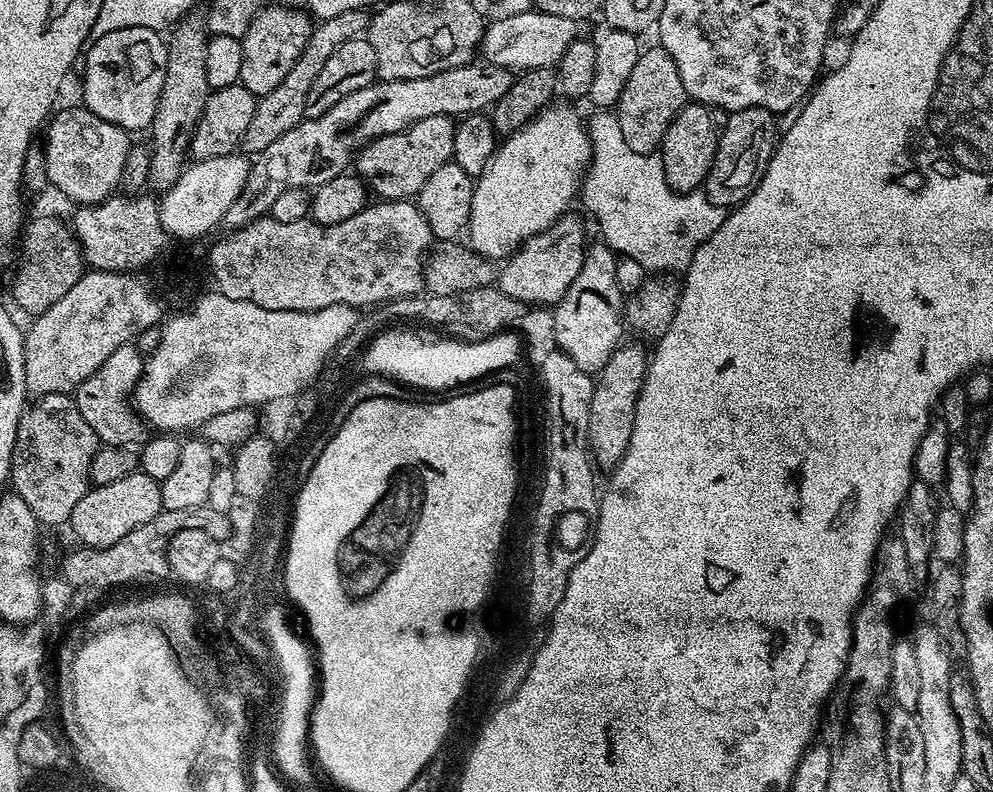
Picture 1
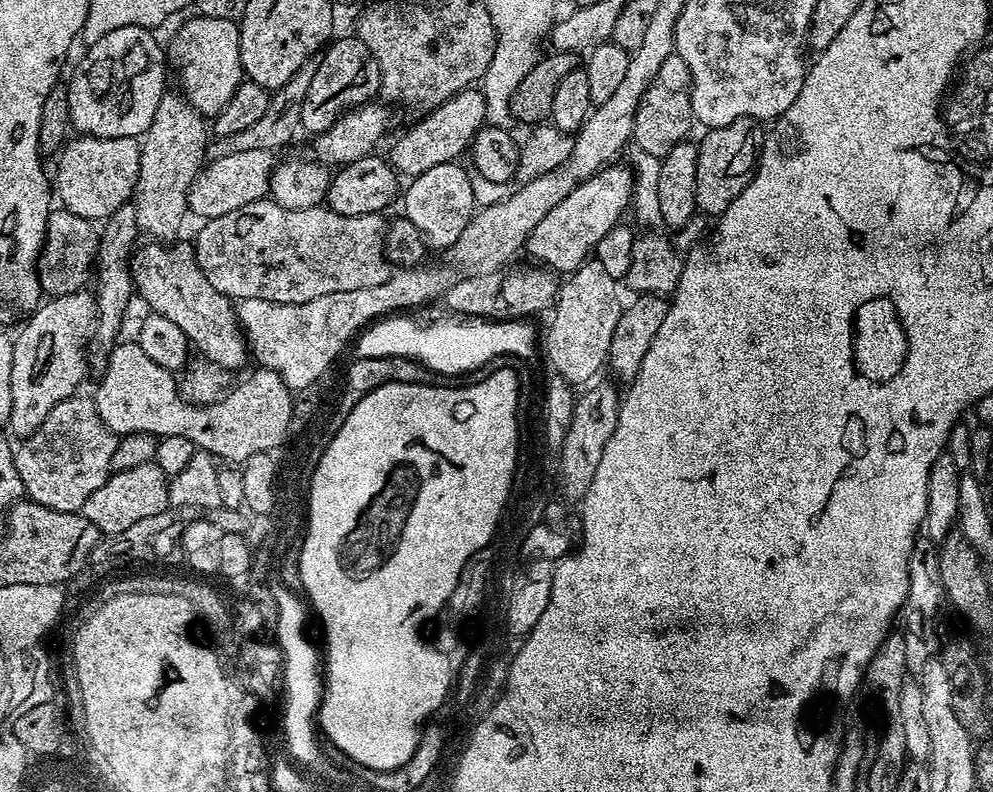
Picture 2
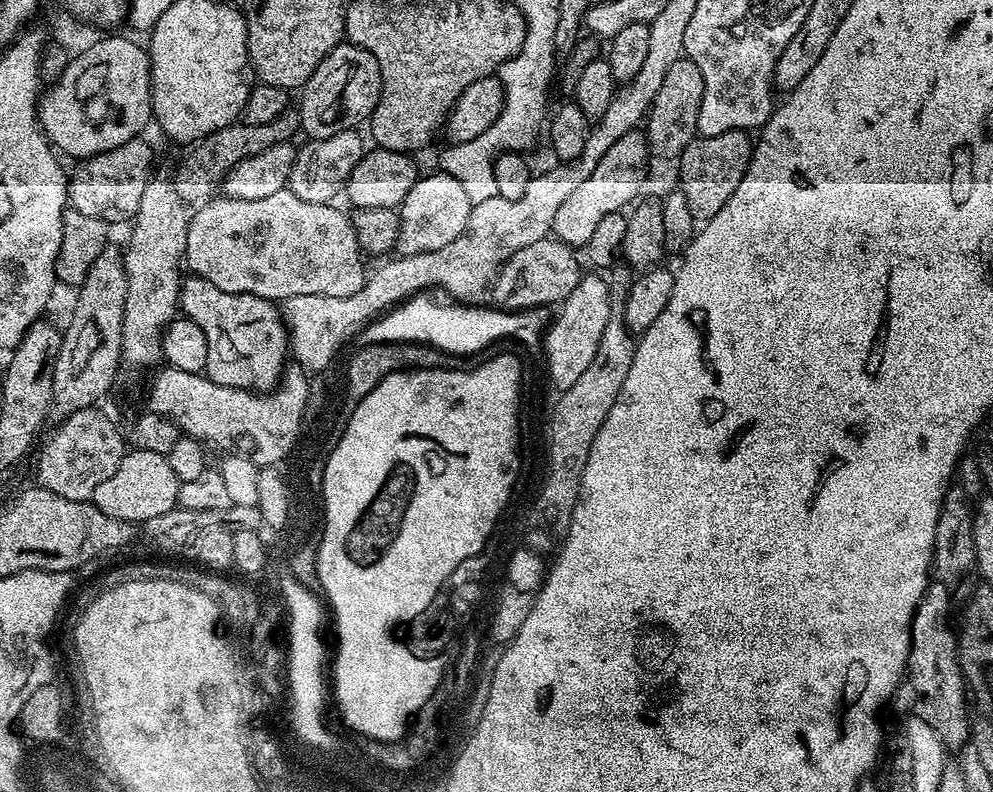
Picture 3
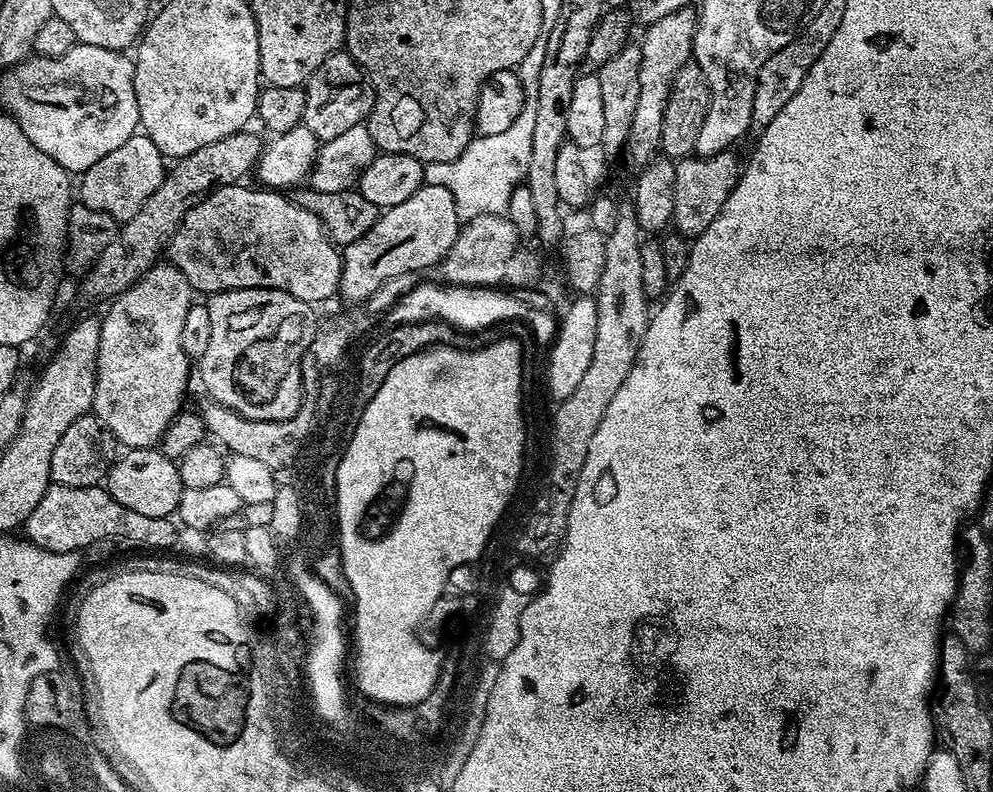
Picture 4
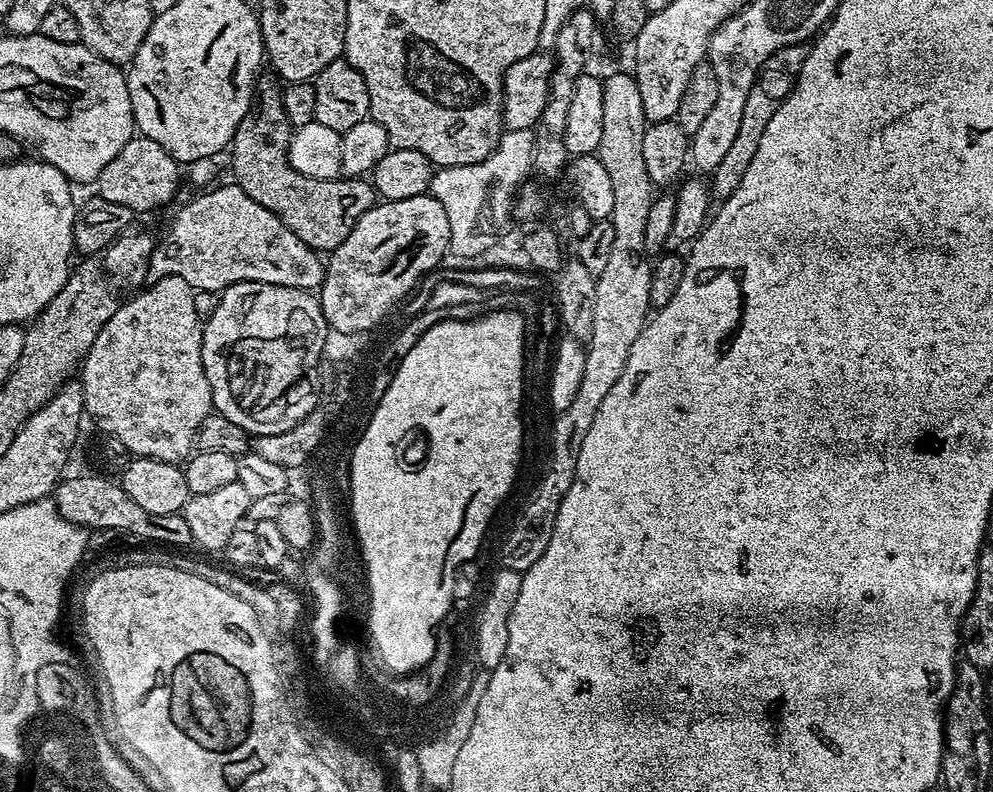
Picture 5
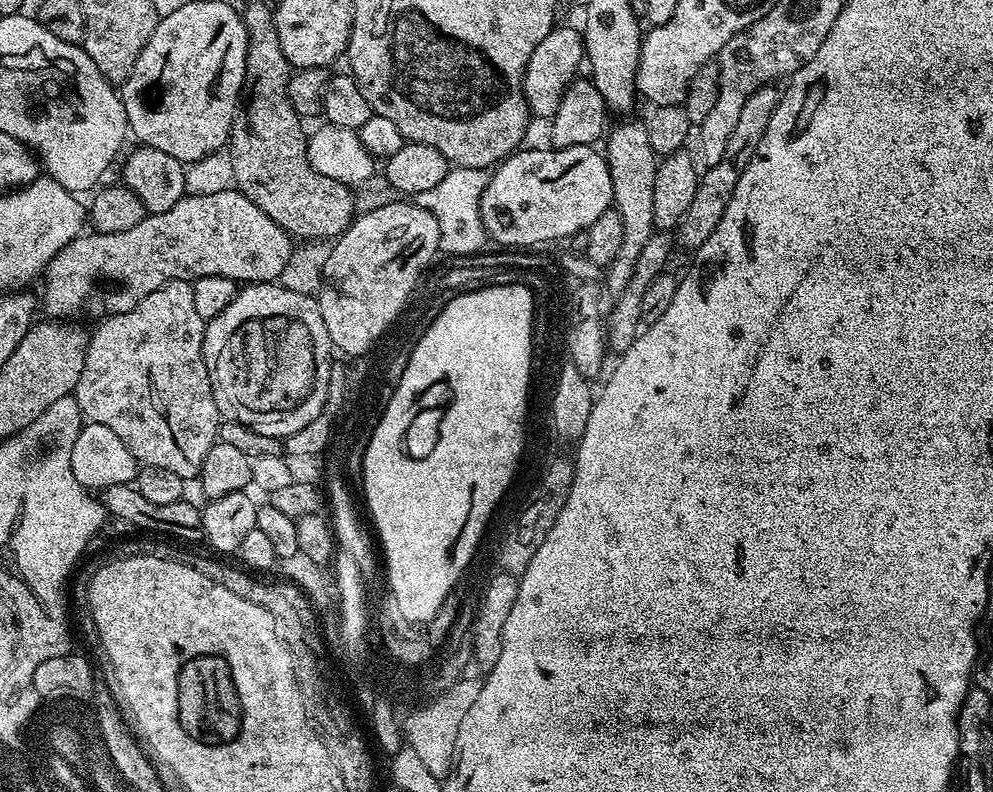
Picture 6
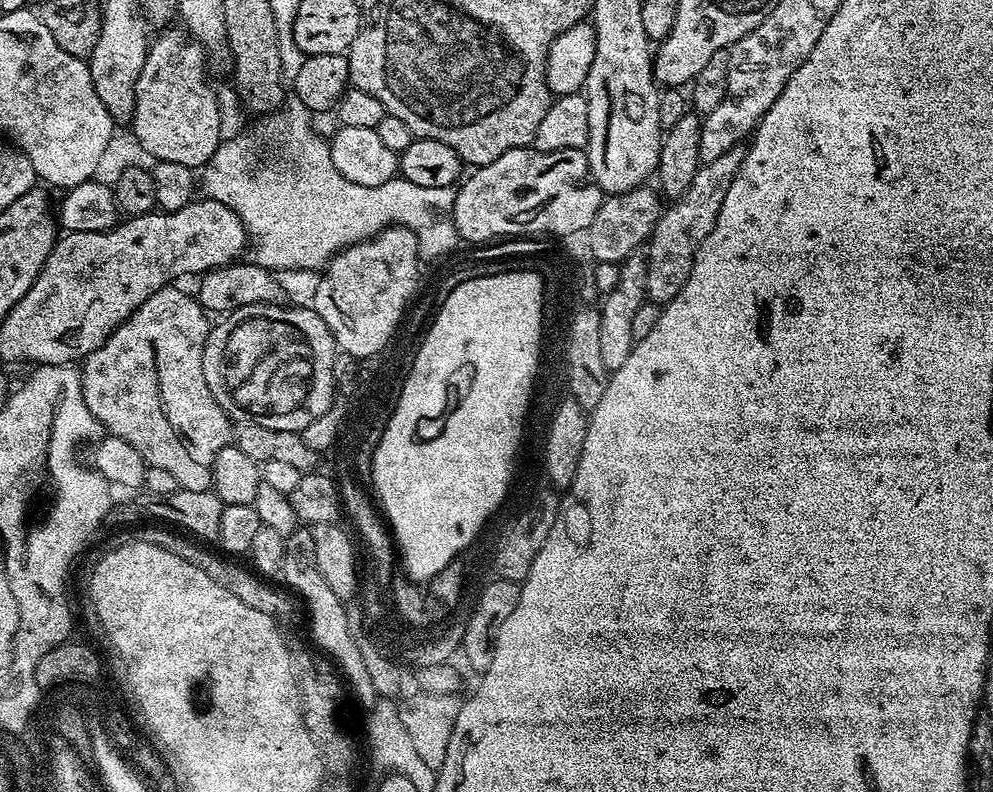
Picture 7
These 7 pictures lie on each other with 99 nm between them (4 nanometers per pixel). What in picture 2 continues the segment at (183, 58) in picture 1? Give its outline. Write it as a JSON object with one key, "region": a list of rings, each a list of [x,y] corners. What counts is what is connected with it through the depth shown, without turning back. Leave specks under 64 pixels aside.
{"region":[[[165,91],[154,122],[140,140],[140,169],[134,193],[137,226],[149,241],[172,242],[177,239],[184,216],[189,215],[188,192],[206,163],[210,128],[205,117],[195,112],[179,91]]]}

